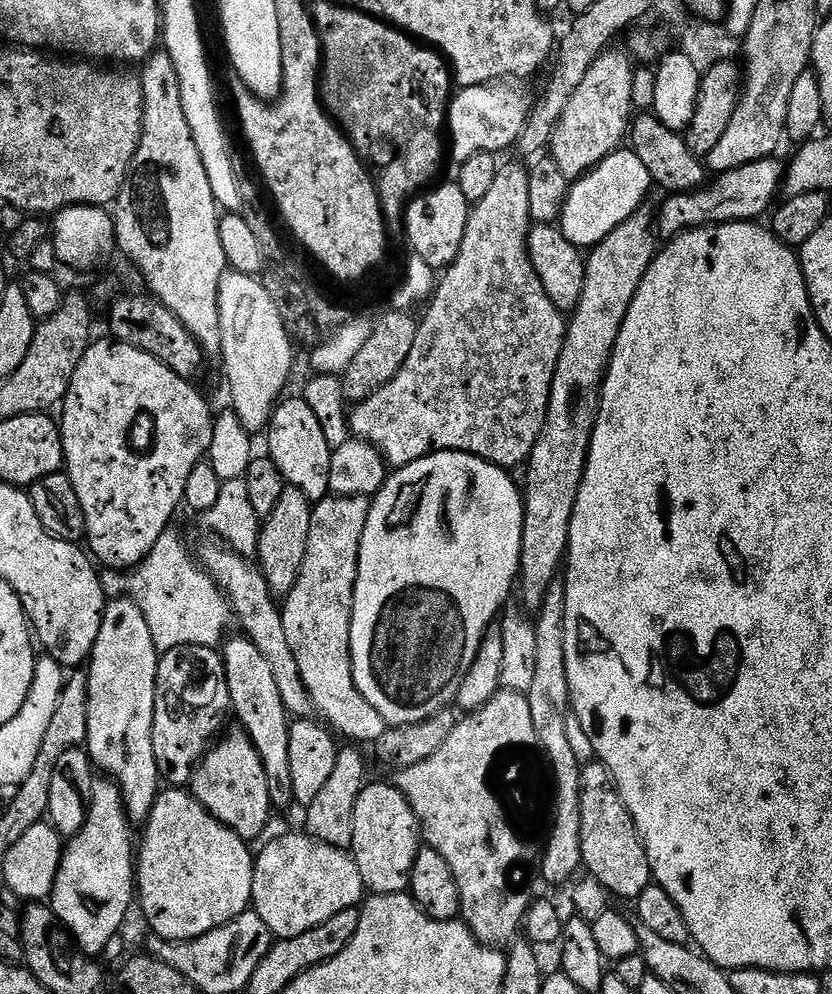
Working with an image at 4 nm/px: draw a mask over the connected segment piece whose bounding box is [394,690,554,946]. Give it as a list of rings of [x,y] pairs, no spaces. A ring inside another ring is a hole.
[[[502,690],[486,706],[457,722],[450,738],[426,762],[395,773],[396,789],[408,799],[420,819],[423,843],[450,862],[454,882],[458,882],[460,916],[481,944],[508,946],[517,939],[516,931],[521,931],[534,901],[532,887],[541,883],[544,846],[554,819],[554,788],[547,771],[532,771],[545,764],[527,695]]]

